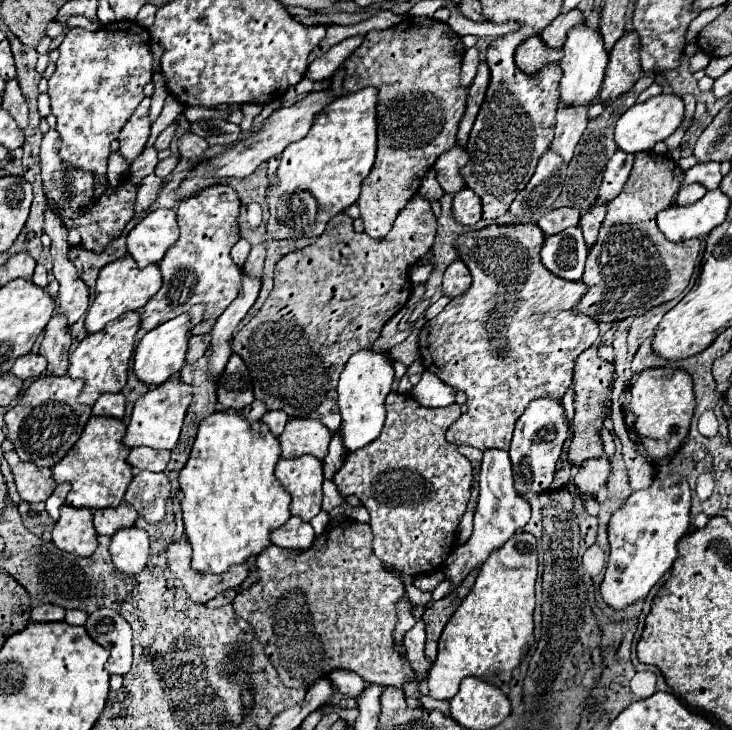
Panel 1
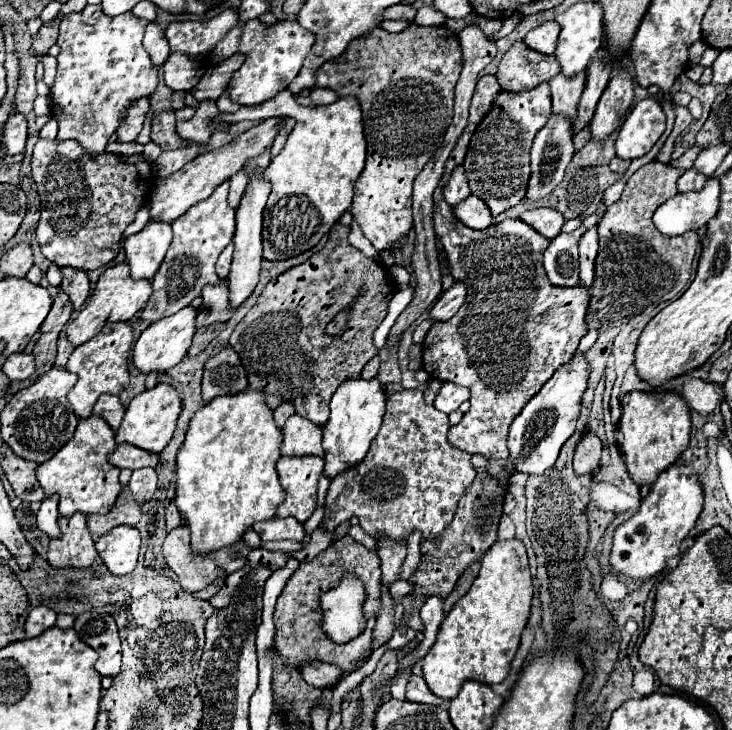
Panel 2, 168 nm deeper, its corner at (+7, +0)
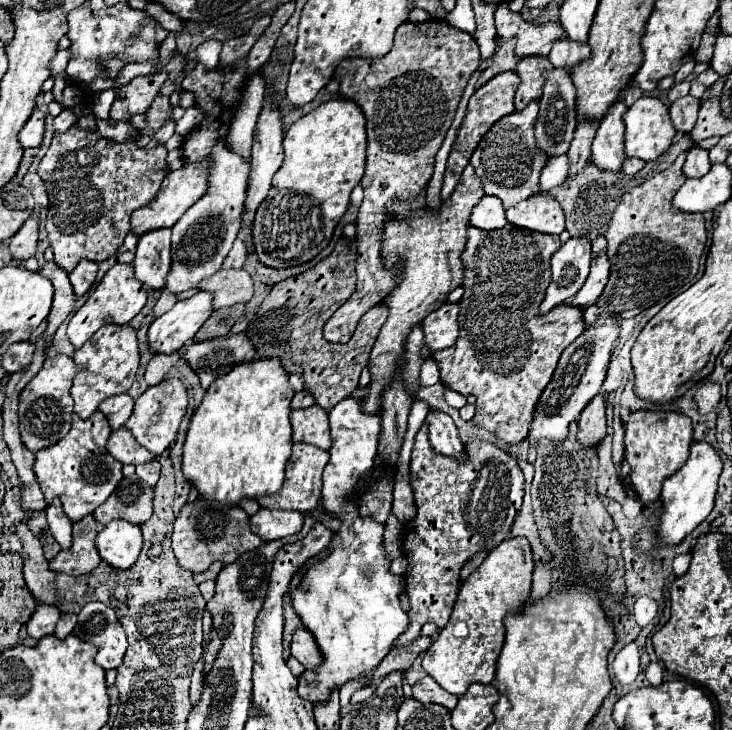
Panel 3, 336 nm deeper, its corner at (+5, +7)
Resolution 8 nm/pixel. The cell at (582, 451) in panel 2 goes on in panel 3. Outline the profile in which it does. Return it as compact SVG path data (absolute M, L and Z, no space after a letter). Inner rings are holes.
M603 395L593 397L593 401L589 401L589 405L583 409L579 421L577 421L579 429L577 429L577 441L581 445L597 445L607 431L607 423L605 423L605 399Z

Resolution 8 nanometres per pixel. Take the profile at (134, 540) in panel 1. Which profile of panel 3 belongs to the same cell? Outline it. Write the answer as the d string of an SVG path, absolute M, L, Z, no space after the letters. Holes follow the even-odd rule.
M115 519L97 533L95 547L105 563L117 569L129 569L141 551L141 529L123 519Z

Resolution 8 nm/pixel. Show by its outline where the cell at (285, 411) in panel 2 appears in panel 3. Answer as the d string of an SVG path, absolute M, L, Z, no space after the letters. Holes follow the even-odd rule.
M305 391L295 393L295 397L293 397L293 401L291 401L291 407L293 407L293 409L303 409L303 407L309 407L309 405L315 405L313 395L309 395L309 393L305 393Z

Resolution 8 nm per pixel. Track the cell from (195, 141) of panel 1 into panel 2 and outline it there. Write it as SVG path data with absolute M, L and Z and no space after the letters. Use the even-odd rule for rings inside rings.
M163 112L163 114L153 118L151 138L163 150L177 150L177 148L185 148L189 144L189 140L177 136L177 132L175 132L175 114L173 112Z

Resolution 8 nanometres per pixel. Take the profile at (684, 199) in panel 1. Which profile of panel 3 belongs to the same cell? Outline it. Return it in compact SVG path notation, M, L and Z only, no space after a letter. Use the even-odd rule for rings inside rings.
M693 145L687 153L687 161L683 165L683 173L687 177L703 177L707 175L711 169L711 161L709 161L709 153L697 145Z

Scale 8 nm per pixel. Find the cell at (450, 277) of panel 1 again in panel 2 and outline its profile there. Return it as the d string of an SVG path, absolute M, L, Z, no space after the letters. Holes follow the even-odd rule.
M455 282L451 288L447 288L439 296L439 300L431 308L429 316L433 320L449 320L461 308L461 304L465 302L465 296L467 296L467 286L463 282Z

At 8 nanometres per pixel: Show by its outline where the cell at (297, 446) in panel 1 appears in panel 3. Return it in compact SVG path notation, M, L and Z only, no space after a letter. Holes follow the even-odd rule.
M319 405L293 411L291 425L293 425L293 441L311 443L311 445L317 445L319 449L331 447L329 413Z

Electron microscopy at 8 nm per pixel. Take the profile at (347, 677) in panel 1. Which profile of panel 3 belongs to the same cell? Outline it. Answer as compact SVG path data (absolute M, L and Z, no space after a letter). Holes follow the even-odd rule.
M299 625L293 631L293 639L291 639L291 655L305 665L305 669L315 669L321 663L321 653L317 649L317 643L313 639L313 635Z

